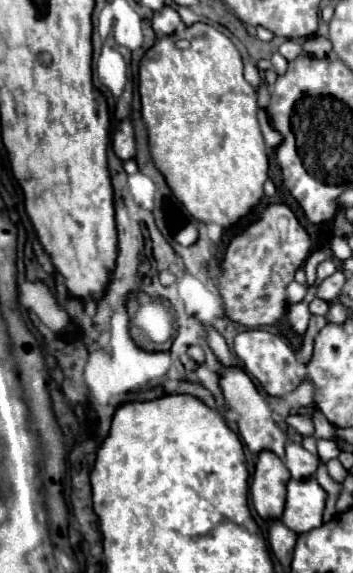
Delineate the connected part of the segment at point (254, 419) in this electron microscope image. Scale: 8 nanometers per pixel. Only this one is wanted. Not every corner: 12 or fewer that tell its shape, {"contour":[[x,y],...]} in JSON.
{"contour":[[221,368],[227,406],[251,454],[283,458],[285,432],[251,378]]}

